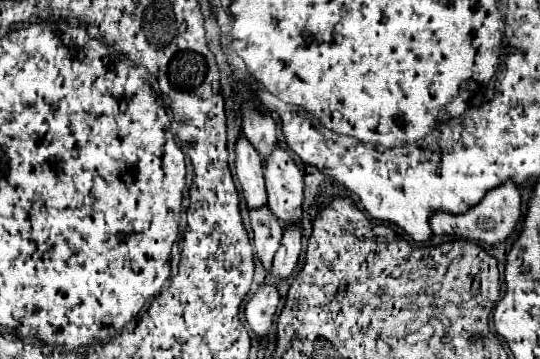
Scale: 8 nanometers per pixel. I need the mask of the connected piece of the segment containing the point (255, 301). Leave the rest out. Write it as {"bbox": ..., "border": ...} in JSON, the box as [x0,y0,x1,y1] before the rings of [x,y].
{"bbox":[246,281,280,337],"border":[[[264,281],[258,287],[258,291],[252,295],[252,299],[246,303],[246,323],[258,337],[264,337],[268,333],[278,301],[280,299],[278,299],[276,283]]]}

